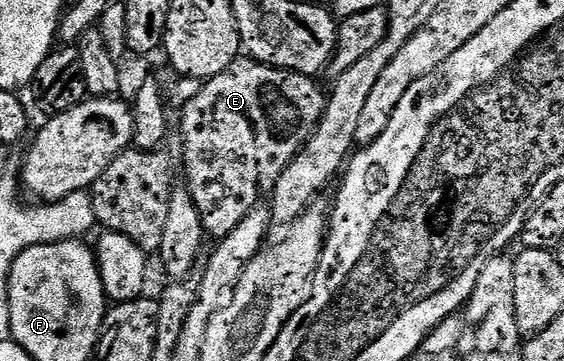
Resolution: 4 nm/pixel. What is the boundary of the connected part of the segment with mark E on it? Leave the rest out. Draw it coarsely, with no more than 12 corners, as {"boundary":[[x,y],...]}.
{"boundary":[[238,58],[199,85],[193,185],[209,237],[272,193],[328,105]]}

